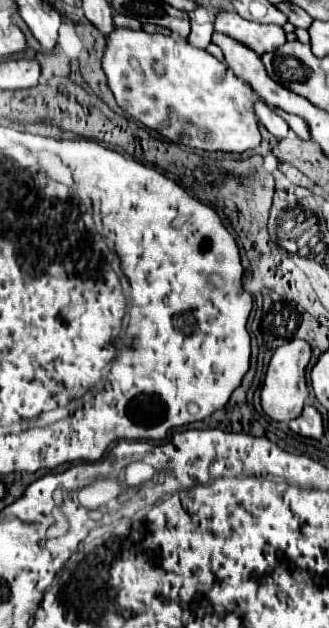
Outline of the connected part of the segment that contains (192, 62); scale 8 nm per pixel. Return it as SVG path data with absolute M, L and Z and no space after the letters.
M115 28L107 38L107 48L103 56L103 70L107 74L107 84L115 96L115 102L131 114L135 120L143 122L151 130L169 138L171 142L199 148L205 152L235 152L253 150L261 144L259 122L255 114L255 102L251 88L235 78L225 62L219 62L205 50L191 46L185 38L147 34Z

